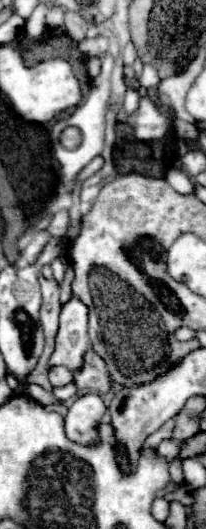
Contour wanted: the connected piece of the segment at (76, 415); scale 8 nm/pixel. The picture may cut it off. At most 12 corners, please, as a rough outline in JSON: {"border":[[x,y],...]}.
{"border":[[81,395],[65,417],[65,435],[93,445],[105,403]]}

